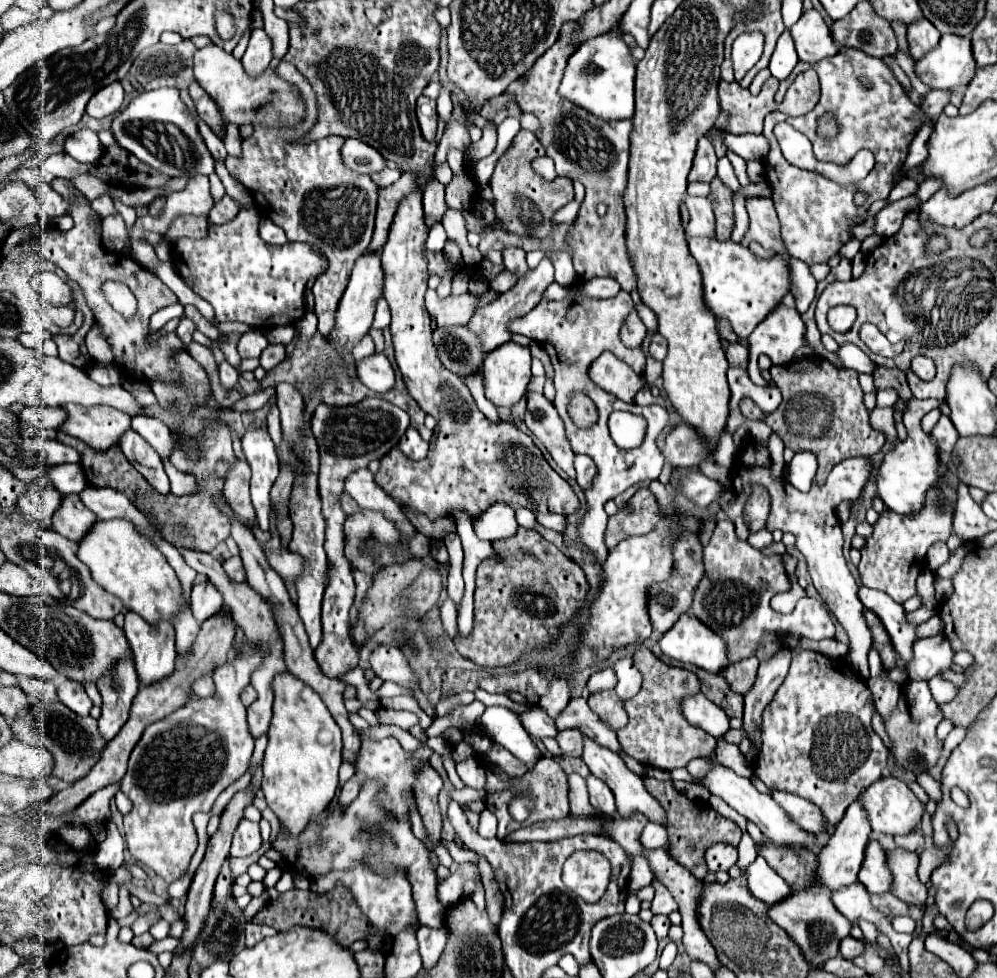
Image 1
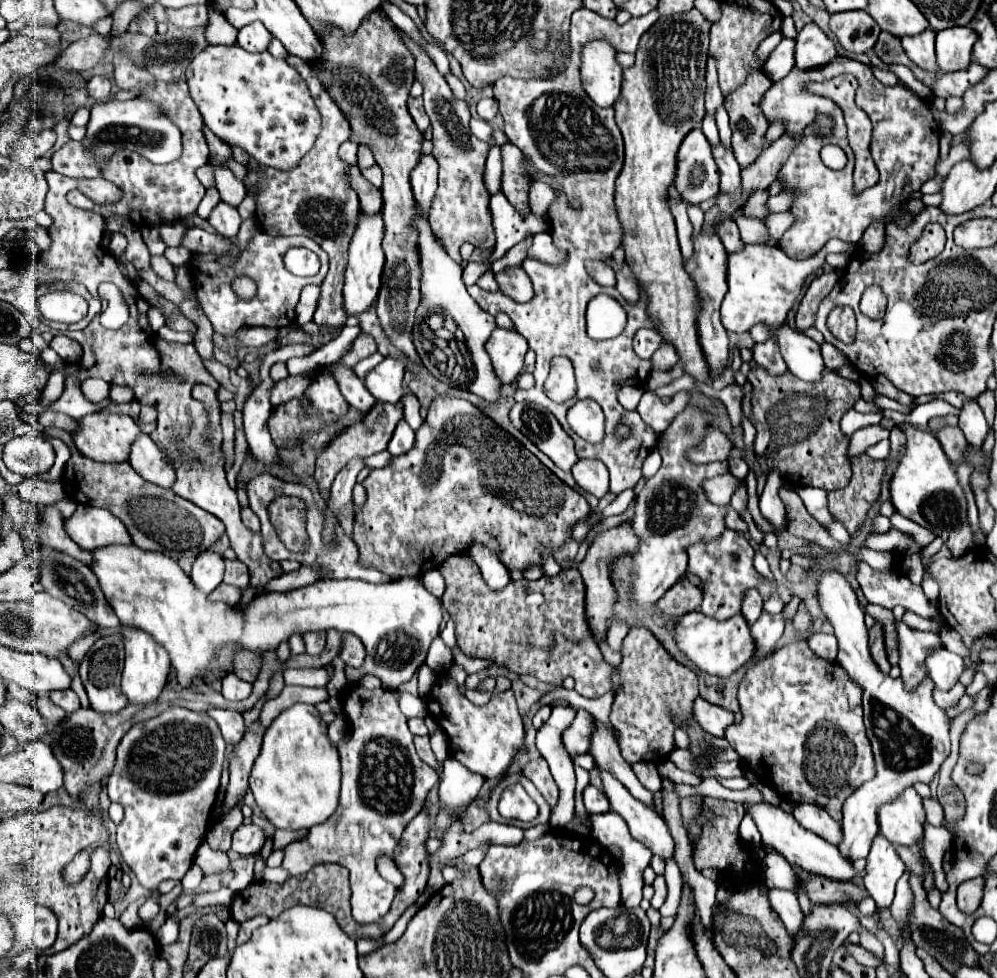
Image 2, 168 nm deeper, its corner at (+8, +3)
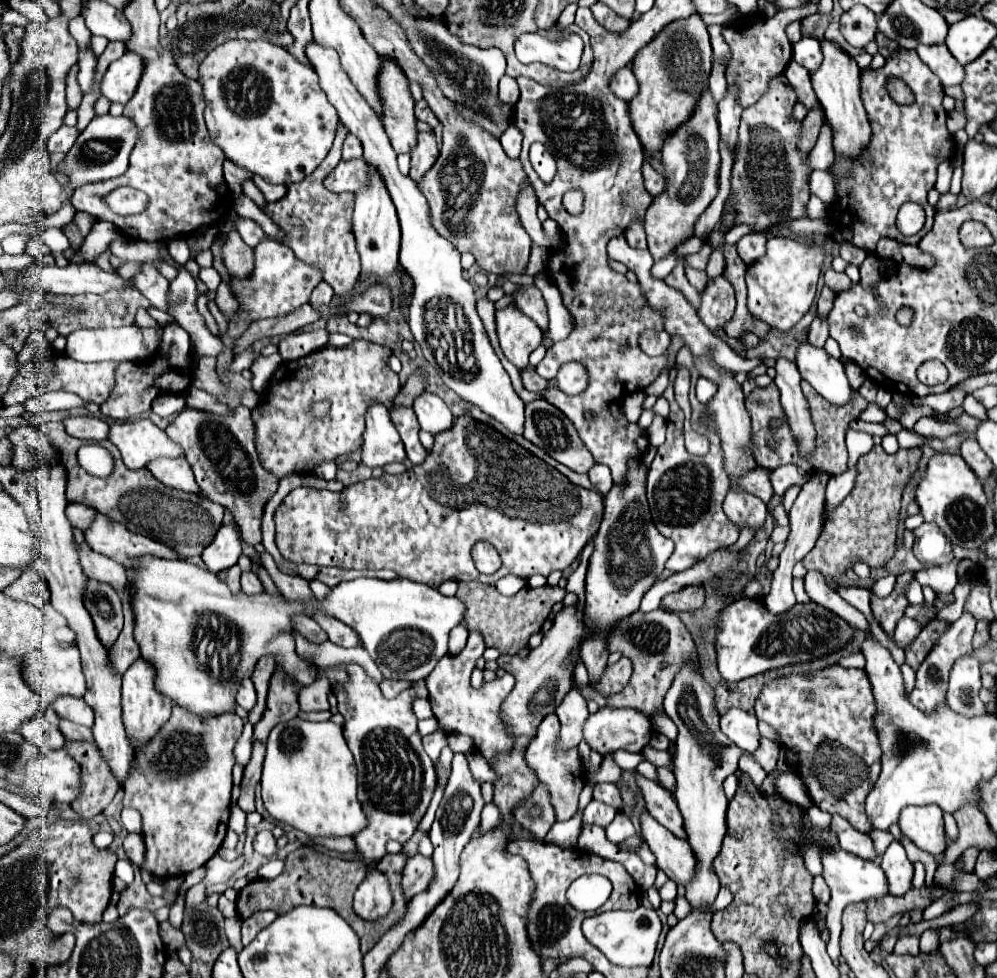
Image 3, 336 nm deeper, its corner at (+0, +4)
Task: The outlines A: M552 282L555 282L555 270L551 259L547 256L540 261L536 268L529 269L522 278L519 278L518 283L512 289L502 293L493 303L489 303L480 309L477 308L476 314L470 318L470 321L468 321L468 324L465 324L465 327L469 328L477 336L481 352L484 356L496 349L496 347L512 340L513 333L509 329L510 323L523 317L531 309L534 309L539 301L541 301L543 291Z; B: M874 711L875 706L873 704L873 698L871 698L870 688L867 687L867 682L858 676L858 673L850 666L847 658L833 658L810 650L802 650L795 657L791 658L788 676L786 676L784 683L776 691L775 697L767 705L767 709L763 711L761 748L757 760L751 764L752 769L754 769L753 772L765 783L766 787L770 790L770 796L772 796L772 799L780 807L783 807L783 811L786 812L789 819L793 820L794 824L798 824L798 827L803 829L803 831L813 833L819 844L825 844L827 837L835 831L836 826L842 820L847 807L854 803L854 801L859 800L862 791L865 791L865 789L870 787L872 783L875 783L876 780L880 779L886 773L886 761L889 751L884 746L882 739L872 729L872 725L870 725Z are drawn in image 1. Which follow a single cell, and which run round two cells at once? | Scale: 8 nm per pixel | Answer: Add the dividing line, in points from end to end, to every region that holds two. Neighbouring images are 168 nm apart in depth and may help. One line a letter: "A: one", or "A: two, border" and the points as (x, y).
A: one
B: two, border (770, 790), (786, 790), (802, 796), (817, 806), (822, 816), (822, 831), (814, 835)

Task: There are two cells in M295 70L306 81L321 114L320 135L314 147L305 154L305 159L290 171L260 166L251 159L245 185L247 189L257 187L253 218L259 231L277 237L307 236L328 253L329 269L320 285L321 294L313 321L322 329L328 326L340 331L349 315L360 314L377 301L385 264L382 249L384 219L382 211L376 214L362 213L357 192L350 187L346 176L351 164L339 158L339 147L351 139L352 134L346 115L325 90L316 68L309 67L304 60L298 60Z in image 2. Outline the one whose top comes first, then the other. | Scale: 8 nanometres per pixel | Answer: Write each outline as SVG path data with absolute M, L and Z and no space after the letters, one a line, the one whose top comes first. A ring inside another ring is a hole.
M298 60L295 70L306 81L321 114L320 135L316 138L314 147L305 154L305 159L290 171L260 166L251 159L245 185L247 189L257 187L257 204L253 218L259 226L259 231L277 237L307 236L328 253L329 269L320 285L321 294L313 321L322 329L328 326L340 331L349 316L343 303L343 284L349 260L350 239L356 231L357 216L361 209L357 192L350 187L346 176L351 164L343 162L338 153L341 144L351 139L352 131L346 115L322 85L317 76L318 70L309 67L304 60Z
M360 209L357 216L356 231L350 239L349 260L345 271L345 284L343 284L343 303L347 315L360 314L377 301L385 264L385 254L384 249L382 249L384 231L382 211L376 214L366 214L362 213L362 209Z

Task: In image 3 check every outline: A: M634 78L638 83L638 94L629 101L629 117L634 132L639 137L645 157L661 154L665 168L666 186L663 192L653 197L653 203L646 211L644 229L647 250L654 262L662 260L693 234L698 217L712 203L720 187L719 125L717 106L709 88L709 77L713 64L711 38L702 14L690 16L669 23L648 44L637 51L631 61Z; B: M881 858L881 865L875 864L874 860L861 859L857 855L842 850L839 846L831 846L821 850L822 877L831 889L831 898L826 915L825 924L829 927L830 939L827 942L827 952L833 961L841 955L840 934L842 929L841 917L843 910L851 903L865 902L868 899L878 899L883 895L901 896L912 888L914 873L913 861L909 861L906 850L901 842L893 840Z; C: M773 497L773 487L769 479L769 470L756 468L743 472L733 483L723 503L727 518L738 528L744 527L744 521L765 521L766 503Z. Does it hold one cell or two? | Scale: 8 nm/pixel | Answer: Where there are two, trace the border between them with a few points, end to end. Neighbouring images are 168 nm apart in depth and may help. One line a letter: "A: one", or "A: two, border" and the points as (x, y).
A: two, border (708, 89), (697, 101), (688, 122), (664, 141), (661, 153)
B: two, border (881, 865), (885, 879), (888, 893)
C: two, border (733, 485), (737, 490), (755, 494), (765, 503)

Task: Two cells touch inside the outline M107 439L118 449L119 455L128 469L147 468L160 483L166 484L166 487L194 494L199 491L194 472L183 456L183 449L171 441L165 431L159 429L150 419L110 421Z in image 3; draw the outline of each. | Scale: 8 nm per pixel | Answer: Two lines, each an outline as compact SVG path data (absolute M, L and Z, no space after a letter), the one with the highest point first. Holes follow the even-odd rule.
M148 418L110 421L107 439L118 449L119 455L128 469L138 470L146 468L148 462L158 457L183 456L183 449L177 443L171 441L165 431L159 429Z
M185 456L158 457L148 462L146 468L166 487L194 494L199 491L194 472Z

